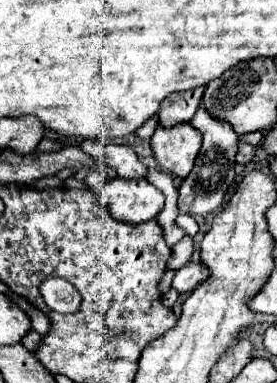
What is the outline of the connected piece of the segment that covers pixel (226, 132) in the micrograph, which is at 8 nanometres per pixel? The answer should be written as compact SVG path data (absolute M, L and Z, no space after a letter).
M203 107L197 109L195 117L189 121L203 135L203 147L195 159L191 173L183 179L179 187L179 211L189 215L205 215L221 207L227 189L235 183L235 155L237 155L237 133L229 123L219 123L211 119Z

